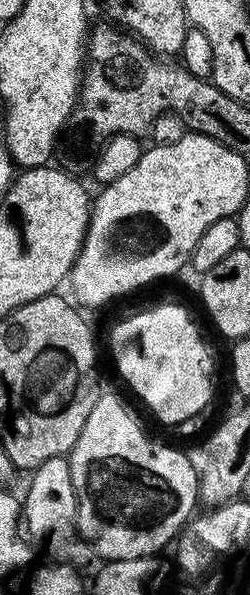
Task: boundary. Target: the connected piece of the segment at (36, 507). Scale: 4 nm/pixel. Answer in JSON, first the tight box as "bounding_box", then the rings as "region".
{"bounding_box":[22,457,84,560],"region":[[[67,457],[46,460],[31,475],[32,483],[28,486],[28,495],[22,498],[22,514],[40,534],[49,534],[48,542],[57,554],[57,559],[72,560],[83,552],[84,546],[76,542],[76,513],[80,510],[81,499],[78,497],[78,487],[72,479],[72,464]]]}

